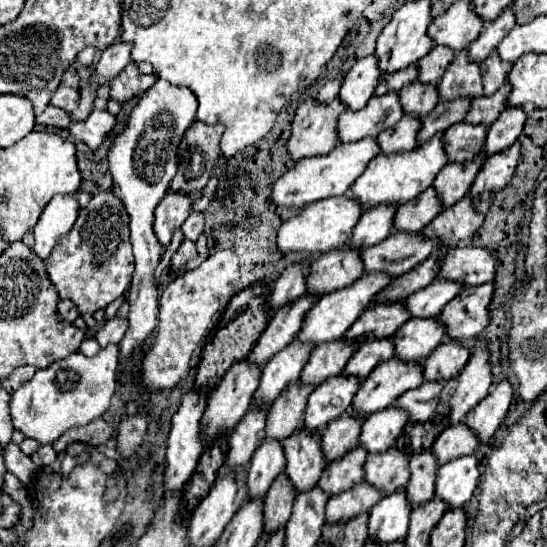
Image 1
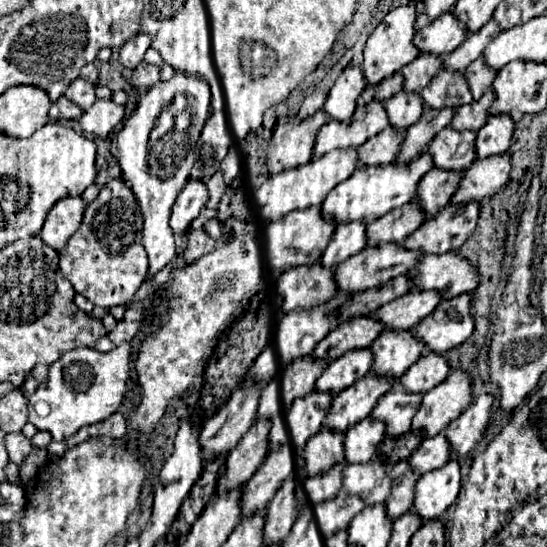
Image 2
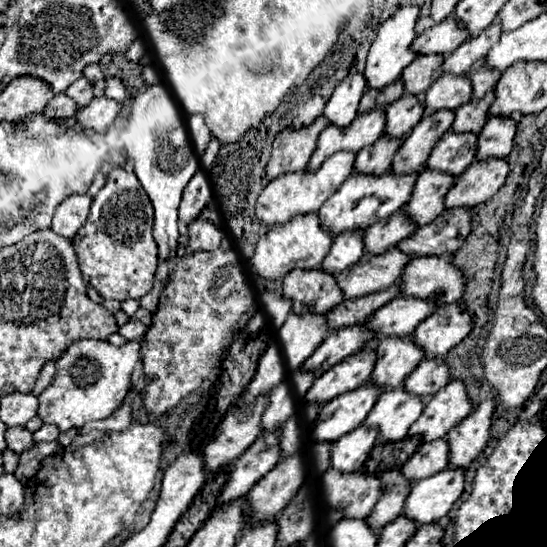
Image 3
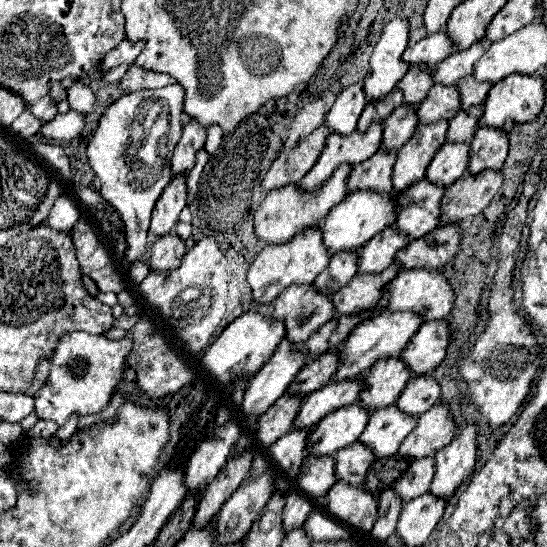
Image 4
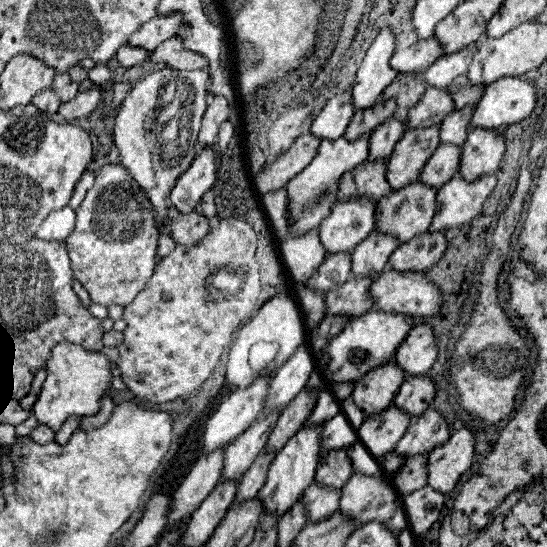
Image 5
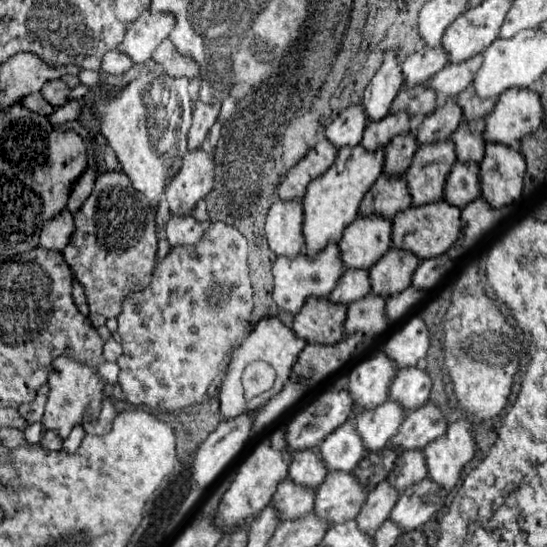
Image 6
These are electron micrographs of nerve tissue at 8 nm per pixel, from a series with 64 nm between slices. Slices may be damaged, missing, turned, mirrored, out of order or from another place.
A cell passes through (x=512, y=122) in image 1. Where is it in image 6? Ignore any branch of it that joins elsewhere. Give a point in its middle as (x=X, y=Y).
(x=504, y=170)

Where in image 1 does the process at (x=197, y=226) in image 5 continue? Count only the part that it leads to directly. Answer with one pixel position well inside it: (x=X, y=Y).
(x=188, y=251)

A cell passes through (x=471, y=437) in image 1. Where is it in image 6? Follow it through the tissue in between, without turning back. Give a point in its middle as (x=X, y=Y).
(x=412, y=467)

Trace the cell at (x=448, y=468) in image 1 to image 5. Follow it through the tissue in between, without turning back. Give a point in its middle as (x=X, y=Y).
(x=420, y=511)

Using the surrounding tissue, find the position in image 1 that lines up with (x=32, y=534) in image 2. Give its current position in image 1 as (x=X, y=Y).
(x=23, y=537)

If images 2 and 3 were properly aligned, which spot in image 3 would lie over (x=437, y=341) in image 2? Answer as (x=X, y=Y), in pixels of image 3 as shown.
(x=444, y=338)

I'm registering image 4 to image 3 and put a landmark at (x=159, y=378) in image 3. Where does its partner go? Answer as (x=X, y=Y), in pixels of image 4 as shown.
(x=156, y=369)

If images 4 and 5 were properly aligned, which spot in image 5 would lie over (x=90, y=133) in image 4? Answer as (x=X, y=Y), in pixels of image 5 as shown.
(x=115, y=115)

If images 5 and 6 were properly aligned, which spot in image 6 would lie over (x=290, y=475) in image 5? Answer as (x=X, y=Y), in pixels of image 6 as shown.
(x=265, y=465)

